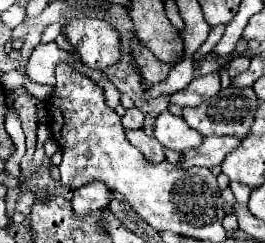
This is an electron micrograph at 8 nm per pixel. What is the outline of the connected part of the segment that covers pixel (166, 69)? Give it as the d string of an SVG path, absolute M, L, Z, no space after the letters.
M138 38L132 40L132 46L136 46L134 54L138 58L138 68L140 72L144 74L144 84L146 86L152 86L152 84L158 84L162 80L168 78L170 70L172 70L172 64L166 64L162 60L158 60L146 46L142 46L138 42Z

